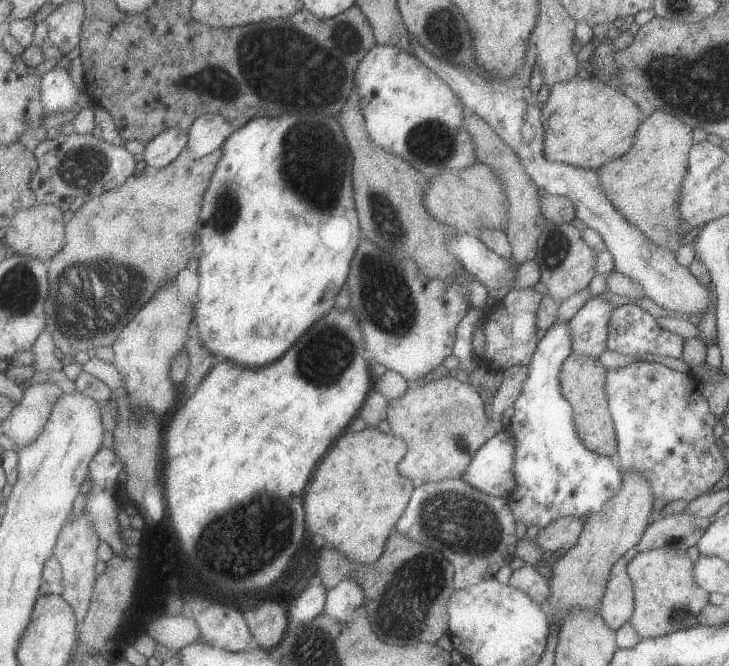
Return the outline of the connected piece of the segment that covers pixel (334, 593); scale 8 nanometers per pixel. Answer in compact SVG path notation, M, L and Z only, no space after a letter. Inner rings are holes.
M347 578L335 589L329 590L326 613L332 615L338 622L349 623L356 620L357 610L365 606L364 587L354 579Z

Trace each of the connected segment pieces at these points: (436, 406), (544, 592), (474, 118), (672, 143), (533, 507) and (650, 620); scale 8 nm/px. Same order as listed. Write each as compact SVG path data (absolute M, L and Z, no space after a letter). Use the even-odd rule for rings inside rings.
M449 376L410 387L404 396L390 402L387 421L392 434L408 442L408 458L400 462L400 474L426 483L462 478L473 456L489 437L488 404L479 391L470 382ZM440 446L444 452L440 452Z
M525 564L513 570L508 583L512 588L526 593L536 604L543 606L550 594L548 578L540 574L537 567Z
M465 112L465 125L470 131L476 149L477 160L493 168L501 178L509 204L507 220L507 239L512 247L513 260L519 265L535 260L538 254L538 237L542 234L548 220L541 211L539 186L526 172L520 157L474 112Z
M655 110L639 124L631 149L620 158L605 162L598 170L600 186L628 222L637 226L654 244L665 246L674 252L682 246L680 240L684 237L679 234L679 213L676 205L687 175L692 145L694 145L692 130L686 124L682 124L665 110Z
M569 321L554 323L546 331L544 337L537 342L536 352L528 364L526 382L512 406L514 414L510 418L508 429L513 432L517 442L517 456L513 466L517 487L507 503L516 522L523 521L527 528L536 525L540 530L560 517L596 514L622 488L623 476L616 460L588 450L576 434L572 405L562 396L559 374L564 361L573 354L572 341Z
M672 546L639 552L627 564L635 590L635 609L630 622L642 638L666 636L699 624L697 616L708 604L709 592L695 581L694 569L687 551Z

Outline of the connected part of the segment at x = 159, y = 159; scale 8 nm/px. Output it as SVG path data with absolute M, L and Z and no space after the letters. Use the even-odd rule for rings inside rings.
M180 127L168 128L146 144L144 155L150 167L168 168L175 163L189 146L190 135Z

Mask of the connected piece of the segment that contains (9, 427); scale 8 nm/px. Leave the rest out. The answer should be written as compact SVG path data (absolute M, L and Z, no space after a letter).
M54 381L32 384L25 391L25 399L16 406L12 416L4 420L3 432L18 441L20 450L27 444L36 442L43 435L54 408L65 394L61 384Z

